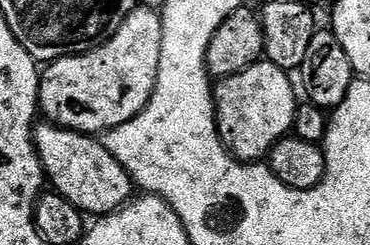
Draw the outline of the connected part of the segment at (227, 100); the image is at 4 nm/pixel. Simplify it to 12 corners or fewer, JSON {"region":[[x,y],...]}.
{"region":[[266,59],[214,86],[215,123],[259,163],[295,127],[297,89]]}

